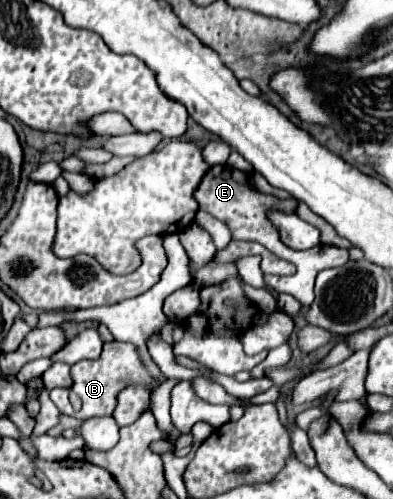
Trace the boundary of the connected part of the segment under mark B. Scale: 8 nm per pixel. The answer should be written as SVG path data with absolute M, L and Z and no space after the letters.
M106 342L104 350L100 354L100 358L96 360L80 360L72 366L72 380L74 386L70 390L66 388L52 388L50 390L50 400L58 406L58 410L62 414L74 416L78 420L88 420L88 418L98 418L98 416L112 416L116 402L118 402L118 394L132 384L140 384L144 386L148 392L154 392L160 382L156 382L146 364L140 358L140 352L134 344L128 342Z

